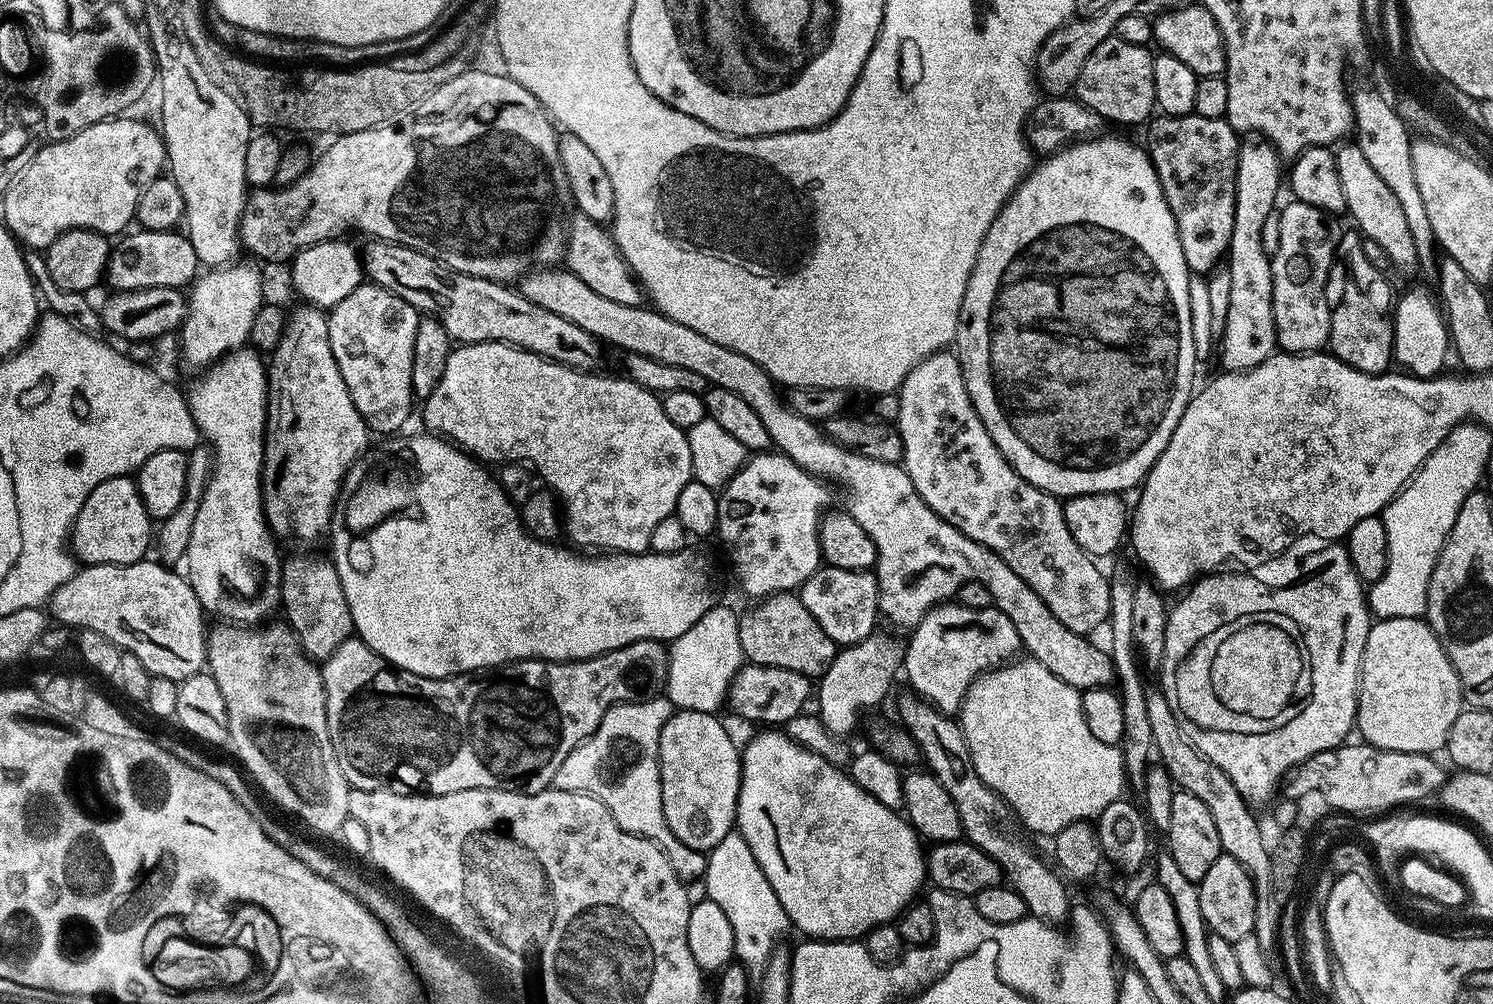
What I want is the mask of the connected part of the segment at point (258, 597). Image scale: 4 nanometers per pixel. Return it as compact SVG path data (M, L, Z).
M251 346L237 348L235 352L228 352L221 360L216 361L192 384L192 389L187 389L186 399L188 408L192 411L194 422L198 426L201 437L206 441L208 448L211 449L211 472L208 475L208 484L205 486L205 492L202 494L201 504L198 506L198 515L194 517L194 530L190 530L190 546L184 554L182 561L183 567L188 567L186 579L189 586L194 590L201 608L205 613L212 612L221 621L230 624L239 624L241 626L256 626L261 622L267 621L272 611L277 611L280 604L280 570L282 567L282 556L276 553L277 541L274 539L274 533L268 526L268 521L264 519L264 499L260 493L260 475L264 469L264 431L268 425L268 373L266 371L265 361L261 353Z

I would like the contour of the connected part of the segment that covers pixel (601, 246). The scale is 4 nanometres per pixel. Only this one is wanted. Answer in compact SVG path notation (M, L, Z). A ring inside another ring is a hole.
M579 214L573 215L574 218L566 228L566 268L590 290L597 294L602 294L602 298L610 298L610 302L622 302L626 306L640 304L642 300L642 285L636 279L632 267L628 265L624 255L620 253L620 247L612 240L612 235L604 229L599 223L591 220L588 216ZM641 296L641 298L640 298Z

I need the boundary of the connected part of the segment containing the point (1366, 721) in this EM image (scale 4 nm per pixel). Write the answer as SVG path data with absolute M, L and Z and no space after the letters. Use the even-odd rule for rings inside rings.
M1399 616L1398 618L1390 618L1389 620L1377 619L1375 623L1369 627L1366 646L1364 647L1364 657L1360 663L1360 701L1356 707L1355 723L1358 732L1364 735L1361 736L1363 743L1373 744L1373 746L1381 748L1382 750L1436 754L1439 748L1441 751L1441 749L1447 745L1450 726L1454 726L1458 714L1465 711L1465 708L1464 687L1460 685L1460 679L1458 678L1454 666L1450 662L1450 658L1446 654L1446 650L1442 646L1440 639L1434 634L1434 630L1429 626L1427 619L1414 616Z

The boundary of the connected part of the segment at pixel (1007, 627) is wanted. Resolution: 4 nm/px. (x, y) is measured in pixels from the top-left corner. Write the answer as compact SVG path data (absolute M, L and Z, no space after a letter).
M945 602L931 608L920 619L919 624L911 629L912 636L906 640L906 647L902 652L902 672L908 675L908 684L915 695L921 696L928 703L936 707L939 712L949 714L959 713L964 696L970 690L970 686L979 676L990 672L994 668L1007 665L1017 659L1021 651L1022 641L1014 622L1006 618L995 606L990 608L967 608L959 602Z

